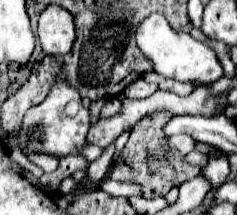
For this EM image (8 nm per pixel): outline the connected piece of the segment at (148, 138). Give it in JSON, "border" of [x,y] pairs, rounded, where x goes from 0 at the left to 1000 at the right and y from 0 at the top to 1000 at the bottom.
{"border":[[[679,516],[671,535],[637,535],[637,544],[570,572],[570,591],[544,628],[544,656],[527,665],[519,702],[485,740],[485,767],[477,767],[477,795],[460,823],[485,842],[536,842],[536,851],[586,860],[612,926],[696,916],[713,898],[713,879],[755,870],[772,842],[831,823],[840,777],[789,758],[755,702],[713,684],[713,647],[688,619],[688,591],[705,581],[705,563],[722,544],[730,535],[705,535],[705,516]]]}

